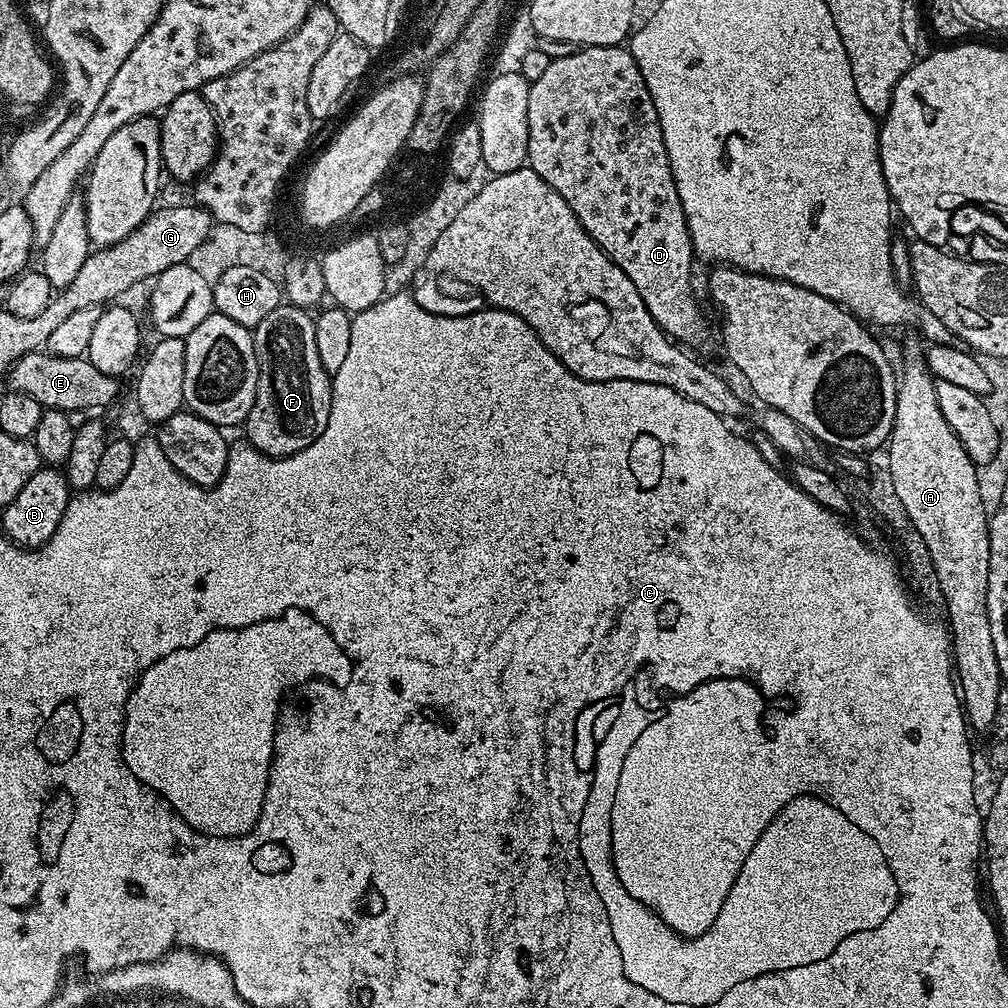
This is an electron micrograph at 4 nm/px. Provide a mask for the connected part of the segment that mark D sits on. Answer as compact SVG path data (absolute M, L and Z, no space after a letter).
M594 44L581 47L566 58L552 60L550 66L546 66L545 72L537 80L529 83L528 93L530 94L530 102L526 110L526 118L528 119L527 167L533 168L538 174L538 178L542 178L542 182L549 184L558 194L562 194L566 206L570 206L570 210L574 210L574 214L578 218L578 222L582 222L586 234L590 238L594 238L596 245L619 266L622 274L626 274L626 278L630 278L630 282L634 282L646 310L650 310L654 322L664 331L665 336L681 346L687 346L689 349L706 343L708 324L704 321L699 306L696 305L695 294L692 293L694 253L692 235L688 229L688 219L684 213L682 198L676 189L670 158L666 154L666 142L662 138L662 126L658 118L658 110L654 110L654 98L650 98L650 90L642 78L642 70L638 70L638 62L634 62L631 51L627 47L615 44Z

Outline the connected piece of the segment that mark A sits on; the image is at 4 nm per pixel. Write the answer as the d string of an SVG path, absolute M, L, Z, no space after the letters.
M908 336L904 340L904 373L901 371L898 376L898 387L896 390L896 417L894 418L894 426L892 434L888 438L886 445L886 453L888 452L888 476L892 479L890 491L897 496L898 500L906 506L906 514L908 519L917 528L918 534L921 535L924 543L924 551L927 559L930 561L930 568L936 571L936 580L940 583L940 596L944 599L944 608L948 611L948 624L946 623L947 631L950 633L950 647L952 650L952 663L954 665L954 676L958 681L958 691L960 700L964 709L964 715L968 721L969 729L973 733L984 732L991 733L992 726L996 722L996 714L1000 710L1002 697L1000 697L1000 687L1002 681L1000 679L1000 671L998 670L998 658L994 658L994 641L990 638L990 618L986 610L986 590L988 589L988 567L990 566L990 538L988 537L988 520L986 512L984 516L984 500L980 497L980 480L976 477L978 472L977 465L973 464L972 459L966 454L966 450L962 446L962 442L954 434L954 430L950 430L950 426L946 422L946 418L942 414L942 410L938 410L938 398L936 397L936 380L928 370L928 363L925 360L926 348L925 345L920 345L920 340L916 336Z

